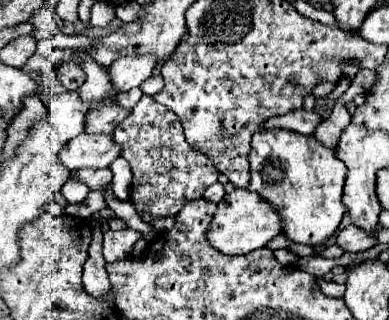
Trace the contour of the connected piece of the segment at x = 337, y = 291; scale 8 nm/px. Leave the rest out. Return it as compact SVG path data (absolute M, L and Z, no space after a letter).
M323 278L316 279L317 284L324 294L330 297L343 297L346 286L344 284L338 284L336 282L327 282Z

